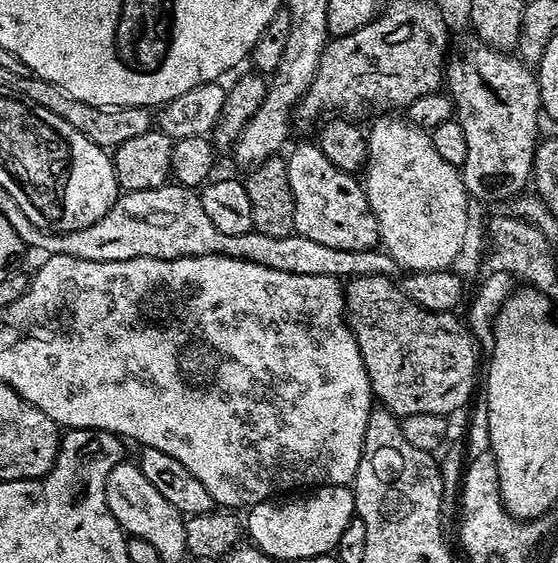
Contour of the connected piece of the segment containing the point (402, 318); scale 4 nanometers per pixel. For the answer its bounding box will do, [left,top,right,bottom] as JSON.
[344,275,478,417]

